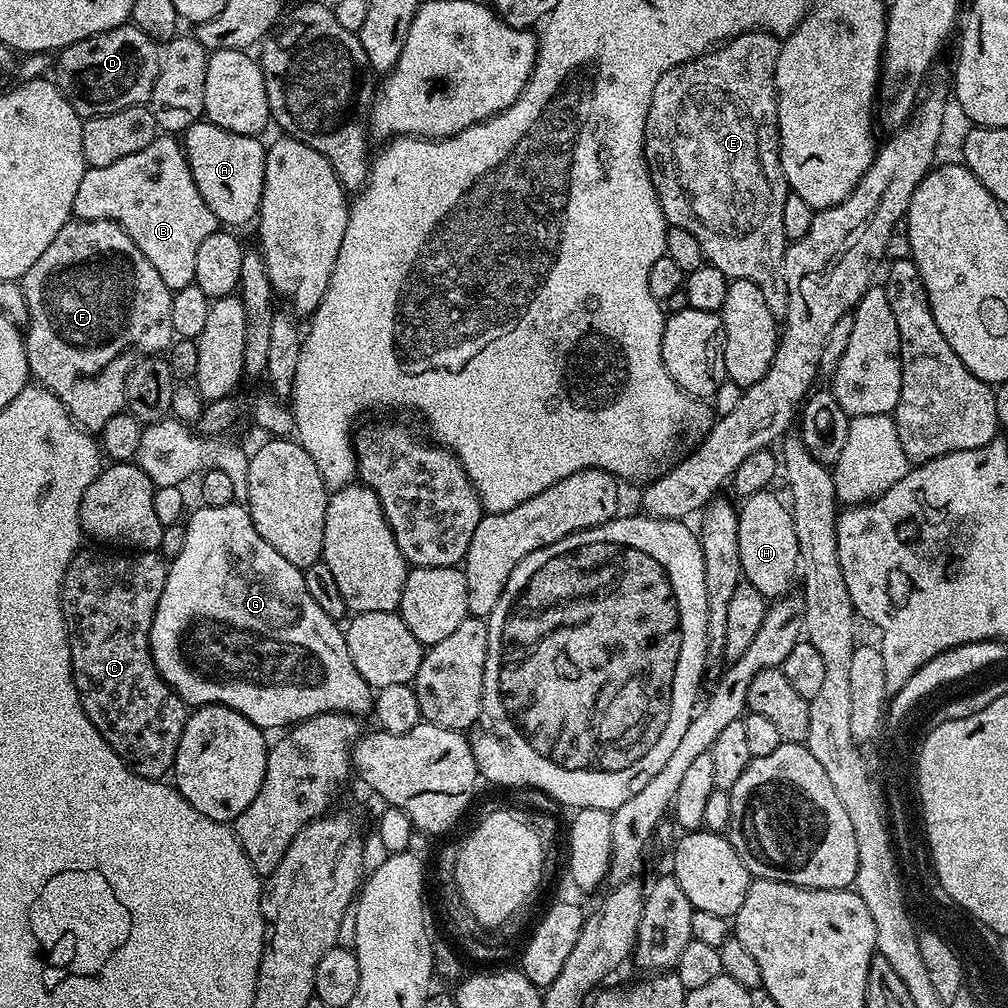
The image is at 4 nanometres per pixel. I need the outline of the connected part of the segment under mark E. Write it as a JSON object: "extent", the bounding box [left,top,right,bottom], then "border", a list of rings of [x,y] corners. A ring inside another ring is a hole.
{"extent":[644,30,790,318],"border":[[[767,30],[744,32],[734,36],[723,46],[709,51],[703,56],[676,64],[658,80],[654,94],[651,98],[650,110],[644,123],[644,156],[651,174],[652,185],[655,186],[656,195],[660,205],[663,206],[665,221],[674,228],[689,230],[704,251],[707,263],[714,265],[722,274],[732,280],[749,280],[760,286],[766,298],[766,306],[770,306],[770,314],[783,318],[788,309],[788,291],[784,281],[784,256],[788,241],[783,229],[783,207],[790,194],[788,180],[784,176],[780,158],[780,128],[777,126],[777,100],[776,100],[776,68],[781,41]]]}

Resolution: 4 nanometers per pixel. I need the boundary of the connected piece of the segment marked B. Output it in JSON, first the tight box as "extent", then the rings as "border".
{"extent":[72,134,218,289],"border":[[[160,134],[146,150],[138,150],[138,154],[130,154],[121,158],[111,166],[88,168],[82,174],[82,182],[78,182],[78,194],[74,194],[72,214],[78,220],[112,220],[146,254],[150,266],[162,274],[162,282],[170,289],[181,288],[195,281],[194,261],[198,259],[198,246],[202,246],[205,238],[218,231],[218,221],[214,210],[206,206],[198,186],[194,182],[194,174],[190,172],[188,159],[184,153],[183,143],[172,134]]]}

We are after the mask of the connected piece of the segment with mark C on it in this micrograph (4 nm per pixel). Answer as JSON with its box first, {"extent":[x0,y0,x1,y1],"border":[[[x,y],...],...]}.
{"extent":[60,550,190,780],"border":[[[104,550],[108,552],[100,552],[97,556],[92,552],[84,551],[77,551],[76,557],[70,562],[70,566],[64,575],[64,585],[60,587],[60,605],[64,611],[64,622],[68,625],[68,645],[70,646],[70,658],[72,659],[72,677],[80,695],[80,705],[86,710],[90,722],[94,722],[98,734],[102,734],[105,742],[123,758],[125,764],[133,772],[137,772],[139,776],[146,777],[147,780],[158,780],[167,777],[167,772],[169,775],[173,771],[178,742],[182,738],[182,730],[186,726],[190,715],[189,709],[186,707],[182,697],[160,676],[160,672],[156,669],[156,663],[152,660],[152,651],[150,650],[150,626],[154,622],[154,614],[158,610],[158,602],[162,598],[162,590],[166,586],[168,564],[164,556],[156,550],[136,550],[131,554],[124,554],[128,556],[119,556],[116,553],[119,551],[116,550]]]}

